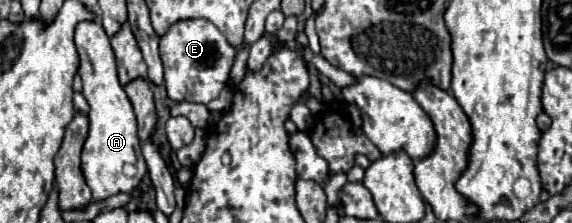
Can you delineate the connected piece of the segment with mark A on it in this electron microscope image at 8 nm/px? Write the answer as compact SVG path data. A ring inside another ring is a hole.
M81 21L75 27L75 45L81 59L79 75L83 79L83 95L89 103L89 137L83 145L81 167L87 185L93 191L93 199L107 199L117 193L131 193L147 174L147 166L141 153L137 121L133 105L119 83L117 59L111 49L109 35L99 21Z

